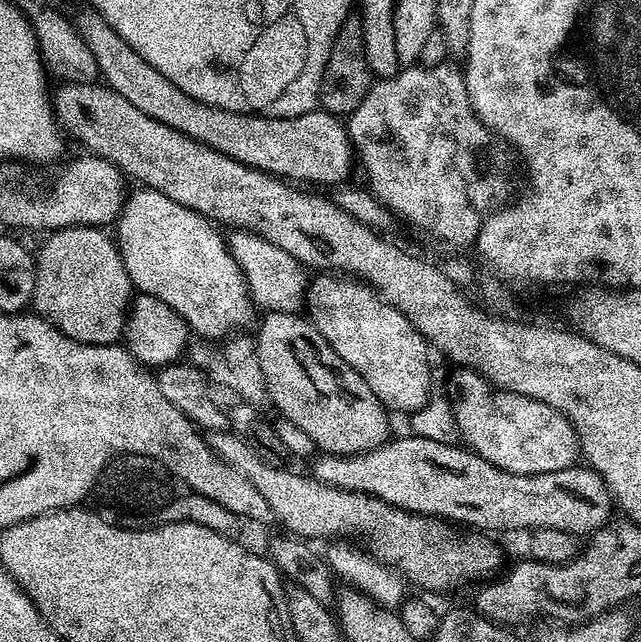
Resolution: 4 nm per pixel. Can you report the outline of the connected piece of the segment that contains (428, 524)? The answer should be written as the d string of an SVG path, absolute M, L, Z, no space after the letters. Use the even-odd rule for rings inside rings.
M212 430L207 433L206 439L212 451L220 457L226 466L238 470L262 498L270 504L270 510L277 521L281 520L285 524L287 531L297 538L311 538L313 541L320 540L323 536L327 538L352 538L354 536L365 536L367 551L382 564L389 568L396 569L401 576L412 580L420 588L425 588L428 592L448 592L451 588L460 588L463 584L468 584L471 580L484 582L495 577L501 571L500 563L504 556L500 553L500 548L496 544L491 544L489 537L484 534L468 534L472 536L455 536L451 532L449 525L445 521L434 516L418 516L410 512L403 512L401 508L393 508L390 504L383 504L373 496L368 496L364 492L347 492L338 490L334 486L326 486L320 480L312 479L311 475L299 476L296 472L287 472L287 467L281 466L272 468L266 462L262 462L254 450L250 450L247 440L243 435L236 436L229 430Z

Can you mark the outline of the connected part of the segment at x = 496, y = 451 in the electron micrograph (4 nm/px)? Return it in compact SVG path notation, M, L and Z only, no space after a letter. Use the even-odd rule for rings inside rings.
M461 367L450 384L456 387L454 411L459 439L486 462L514 474L542 474L573 467L578 460L578 441L572 423L558 410L526 398L517 392L498 388L475 372Z

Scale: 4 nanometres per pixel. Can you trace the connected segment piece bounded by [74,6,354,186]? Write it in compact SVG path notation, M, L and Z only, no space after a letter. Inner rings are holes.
M85 6L77 16L74 16L74 25L77 34L90 48L90 53L94 54L94 61L97 63L97 70L103 83L118 94L122 94L122 98L126 98L126 102L138 106L138 110L142 110L142 114L150 114L150 118L186 134L246 166L256 168L260 172L271 172L273 176L283 178L288 182L306 180L310 183L307 185L310 186L316 186L312 184L335 186L343 184L349 179L348 175L351 174L352 168L354 172L354 149L352 141L348 139L345 121L341 117L323 110L313 110L297 116L257 116L254 112L235 112L218 106L210 106L206 102L198 102L198 98L190 98L190 94L186 94L186 90L178 90L178 86L174 86L174 82L170 82L170 78L166 78L166 74L158 74L158 70L154 70L154 66L150 66L150 62L146 62L146 58L142 58L142 54L134 51L95 8Z

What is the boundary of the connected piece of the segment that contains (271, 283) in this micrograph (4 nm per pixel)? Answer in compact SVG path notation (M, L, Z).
M232 230L229 233L226 243L246 278L253 305L265 313L299 313L305 307L310 283L305 265L298 263L293 256L286 254L286 250L282 250L282 246L276 246L264 236L257 236L256 233L247 230Z

